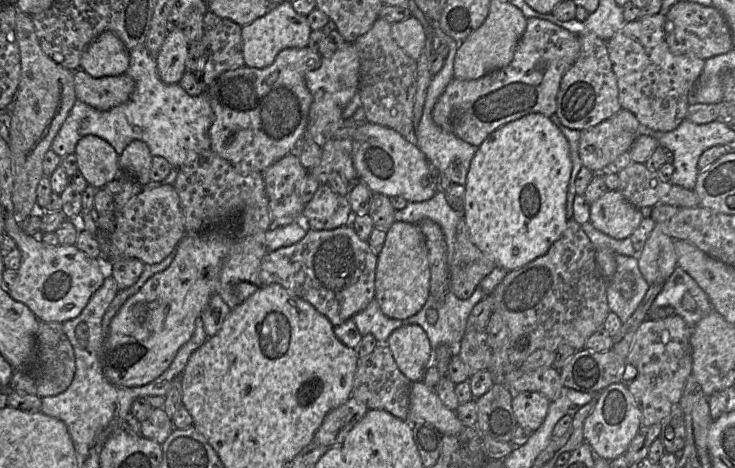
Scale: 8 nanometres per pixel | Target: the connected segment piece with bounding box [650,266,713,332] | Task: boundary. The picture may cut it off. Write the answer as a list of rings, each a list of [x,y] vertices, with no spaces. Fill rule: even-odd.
[[[679,266],[675,268],[670,277],[663,283],[662,290],[656,296],[650,310],[657,310],[664,306],[673,307],[676,313],[685,321],[691,332],[697,323],[713,310],[706,293]],[[686,293],[691,294],[696,302],[694,311],[687,311],[682,307],[682,298]]]

